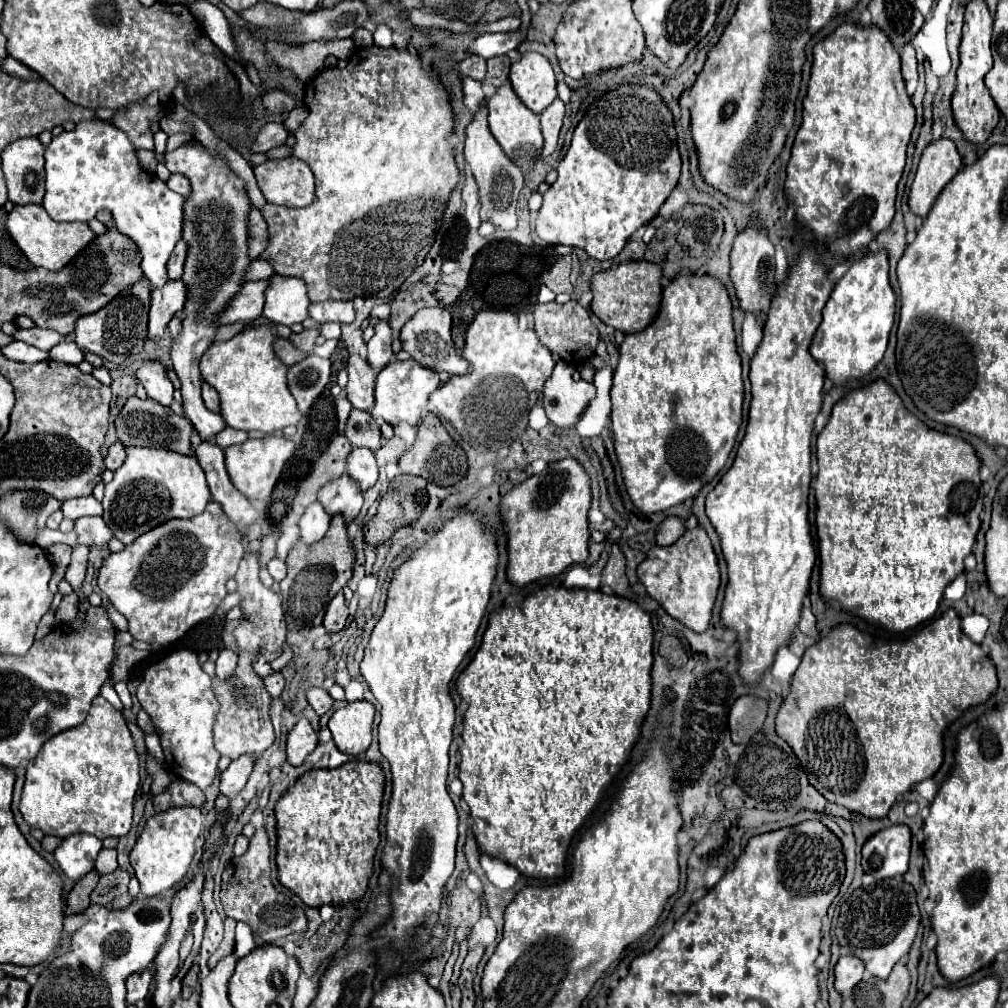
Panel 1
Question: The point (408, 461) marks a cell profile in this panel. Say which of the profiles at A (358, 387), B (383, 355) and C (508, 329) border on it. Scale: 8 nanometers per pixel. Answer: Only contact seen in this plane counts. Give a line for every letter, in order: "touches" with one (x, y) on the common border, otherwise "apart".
A: apart
B: apart
C: touches (437, 413)

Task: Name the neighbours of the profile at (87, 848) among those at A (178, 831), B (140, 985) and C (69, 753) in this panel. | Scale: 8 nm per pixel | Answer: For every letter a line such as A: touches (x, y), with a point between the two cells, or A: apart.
A: apart
B: apart
C: touches (86, 833)

